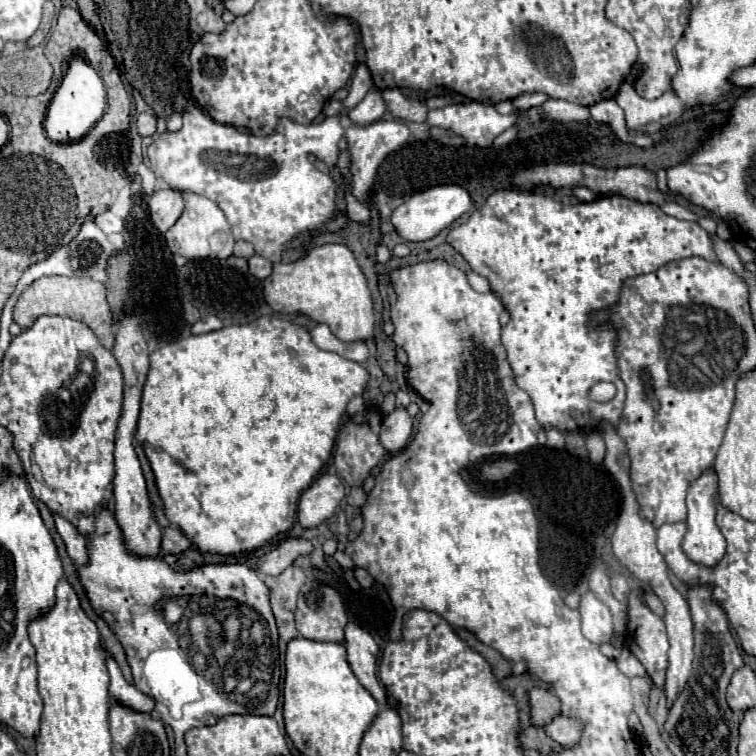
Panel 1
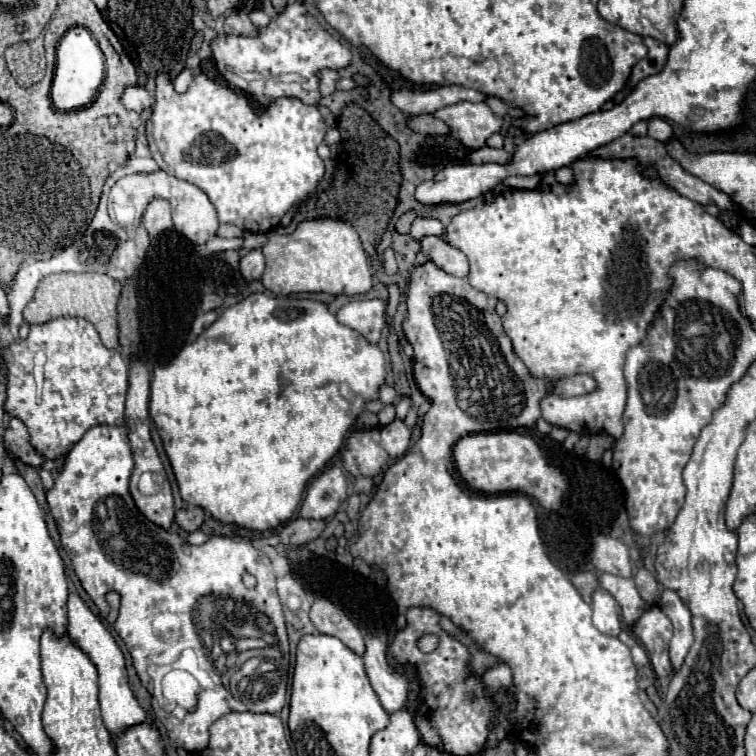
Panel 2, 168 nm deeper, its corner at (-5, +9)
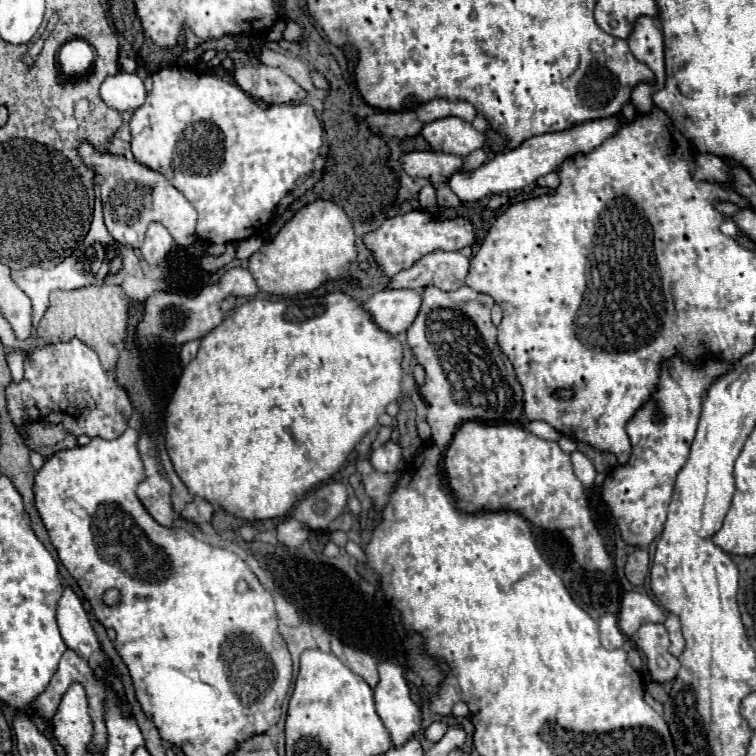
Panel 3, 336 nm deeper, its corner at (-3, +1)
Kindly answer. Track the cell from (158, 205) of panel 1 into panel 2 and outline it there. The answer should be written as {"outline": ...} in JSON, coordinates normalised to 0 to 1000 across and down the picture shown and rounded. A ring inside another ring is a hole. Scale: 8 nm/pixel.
{"outline":[[[201,265],[193,283],[190,283],[190,299],[198,315],[206,315],[209,310],[220,307],[228,302],[228,291],[225,291],[225,270],[220,265]]]}

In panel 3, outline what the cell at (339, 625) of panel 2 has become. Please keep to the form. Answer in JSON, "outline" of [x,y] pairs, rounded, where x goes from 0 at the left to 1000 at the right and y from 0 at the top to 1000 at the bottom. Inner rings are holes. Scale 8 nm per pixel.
{"outline":[[[437,839],[437,854],[439,862],[474,894],[479,894],[489,907],[497,907],[500,899],[500,889],[497,889],[497,873],[487,865],[479,862],[474,857],[466,857],[460,852],[455,852],[444,839]]]}

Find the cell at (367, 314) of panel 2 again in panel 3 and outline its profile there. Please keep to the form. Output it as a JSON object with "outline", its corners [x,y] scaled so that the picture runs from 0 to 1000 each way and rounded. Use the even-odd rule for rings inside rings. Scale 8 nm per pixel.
{"outline":[[[503,384],[481,399],[481,410],[503,437],[524,444],[550,421],[556,410],[556,389],[548,384]]]}

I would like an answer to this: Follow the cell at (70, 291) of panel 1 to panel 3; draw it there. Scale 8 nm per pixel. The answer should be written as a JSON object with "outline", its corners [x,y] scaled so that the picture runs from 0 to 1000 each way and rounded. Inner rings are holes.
{"outline":[[[135,376],[135,378],[111,378],[103,384],[71,384],[66,389],[66,405],[53,423],[50,444],[61,452],[79,452],[93,447],[106,447],[111,455],[124,460],[138,481],[138,489],[151,489],[156,466],[164,460],[167,426],[169,426],[172,394],[159,378]]]}

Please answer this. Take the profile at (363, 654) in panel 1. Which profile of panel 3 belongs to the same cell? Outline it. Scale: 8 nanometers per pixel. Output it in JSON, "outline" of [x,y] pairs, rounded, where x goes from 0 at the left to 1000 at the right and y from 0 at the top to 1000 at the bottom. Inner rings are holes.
{"outline":[[[513,873],[500,876],[500,894],[503,894],[503,899],[495,907],[497,942],[500,942],[503,952],[508,955],[508,960],[513,963],[513,968],[519,974],[519,984],[529,987],[529,984],[534,984],[534,979],[540,979],[540,974],[548,974],[550,968],[558,966],[558,942],[556,942],[556,934],[545,926],[542,907],[540,907],[540,899],[534,897],[532,881],[519,878]]]}

